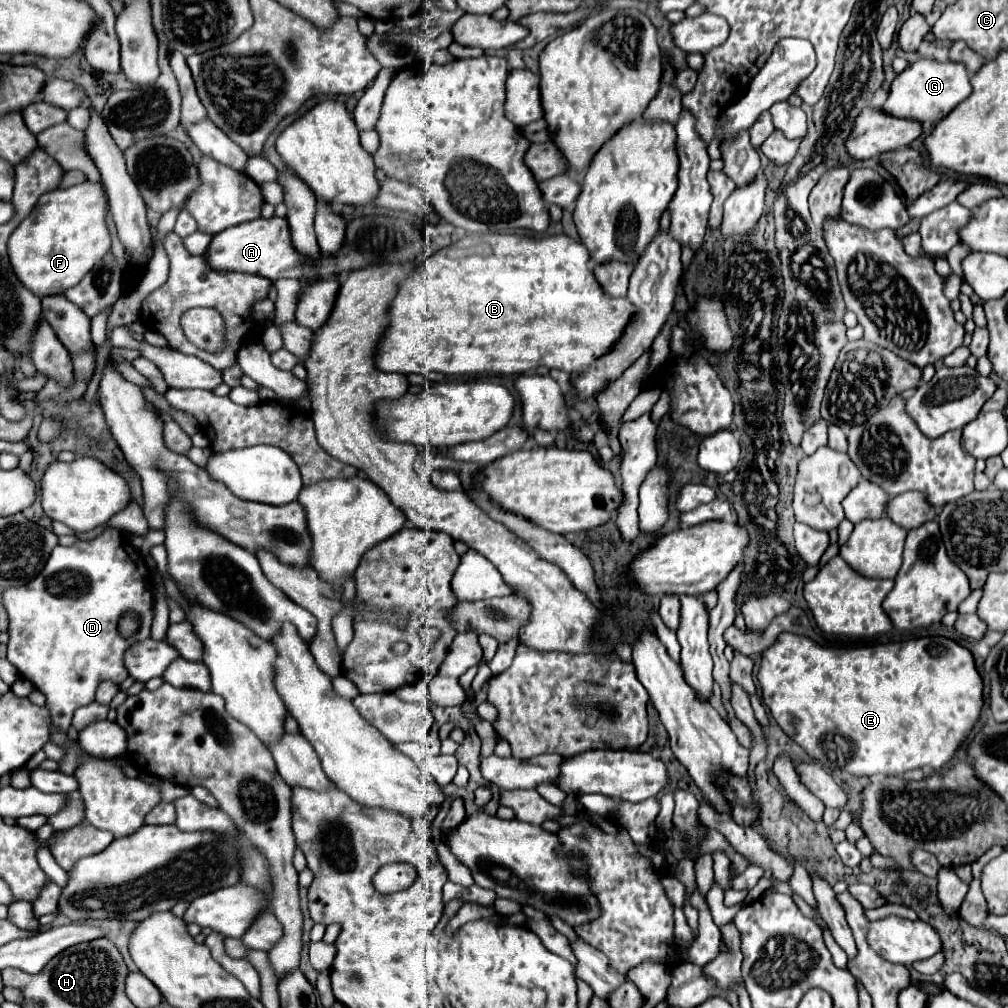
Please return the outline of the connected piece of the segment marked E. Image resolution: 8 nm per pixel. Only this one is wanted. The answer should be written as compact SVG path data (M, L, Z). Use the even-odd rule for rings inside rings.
M782 633L778 641L762 653L758 681L770 715L786 735L826 769L840 767L858 777L904 775L924 765L942 769L958 751L960 725L966 725L966 731L970 731L984 707L984 683L976 669L974 655L946 637L920 637L844 649L822 647L804 635ZM948 717L952 717L952 735L946 727Z

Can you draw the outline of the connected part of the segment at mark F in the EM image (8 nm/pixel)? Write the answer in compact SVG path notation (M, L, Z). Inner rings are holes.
M84 181L68 189L44 193L34 211L16 227L8 239L8 255L14 273L38 297L58 295L80 283L80 279L112 249L106 223L108 197L100 185Z

